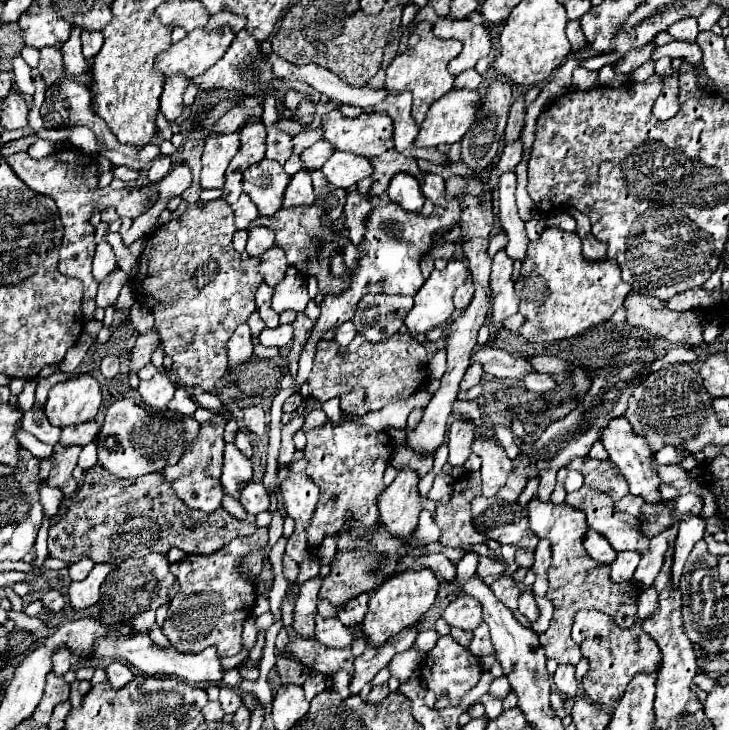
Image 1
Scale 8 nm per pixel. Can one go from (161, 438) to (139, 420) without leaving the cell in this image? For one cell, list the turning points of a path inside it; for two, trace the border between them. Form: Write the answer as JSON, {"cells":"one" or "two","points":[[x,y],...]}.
{"cells":"one","points":[[144,433]]}

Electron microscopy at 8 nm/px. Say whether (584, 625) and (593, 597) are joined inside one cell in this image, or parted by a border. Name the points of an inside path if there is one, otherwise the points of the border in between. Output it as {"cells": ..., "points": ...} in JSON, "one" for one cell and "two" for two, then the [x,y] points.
{"cells":"two","points":[[582,653],[580,647],[572,638],[575,615],[579,611],[583,609],[596,609],[612,617],[615,622]]}

